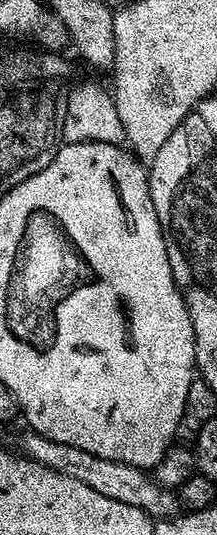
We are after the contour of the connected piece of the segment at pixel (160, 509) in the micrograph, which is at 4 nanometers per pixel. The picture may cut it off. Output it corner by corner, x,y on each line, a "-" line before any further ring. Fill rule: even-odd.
27,431
19,445
22,456
69,475
69,479
77,479
85,483
85,487
93,487
93,491
98,491
100,495
117,499
117,503
129,503
129,507
145,511
152,519
170,519
180,512
178,496
159,484
146,469
138,469
129,463
117,463
113,459
101,459
101,455
89,455
89,451
81,451
81,447
69,447
69,443
53,443
53,439
45,439
34,431

